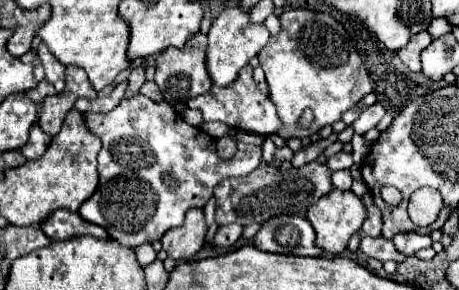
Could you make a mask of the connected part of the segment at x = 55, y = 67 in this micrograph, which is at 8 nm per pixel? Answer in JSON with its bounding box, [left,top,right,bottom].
[37,42,65,92]

